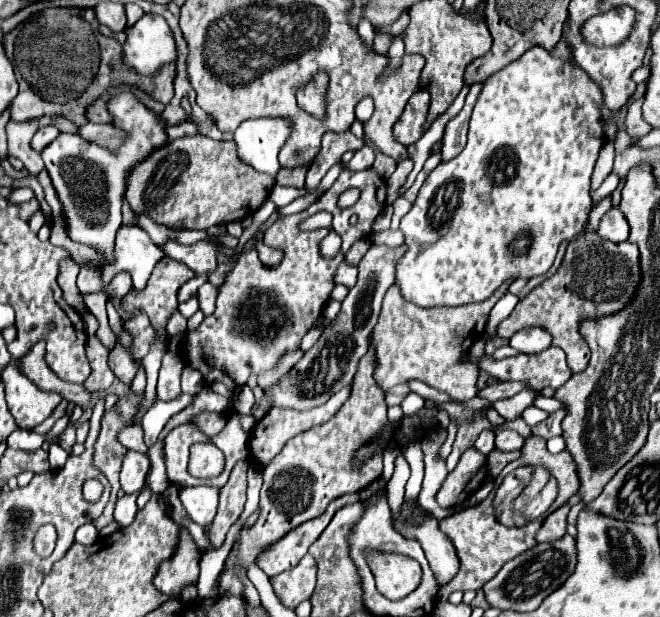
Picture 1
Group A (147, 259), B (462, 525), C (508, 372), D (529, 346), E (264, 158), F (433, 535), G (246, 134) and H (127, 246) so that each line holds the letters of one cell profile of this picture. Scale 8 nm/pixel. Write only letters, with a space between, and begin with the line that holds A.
A H
B
C
D
E G
F

